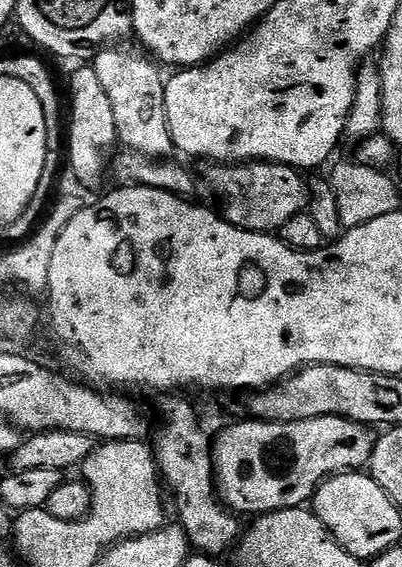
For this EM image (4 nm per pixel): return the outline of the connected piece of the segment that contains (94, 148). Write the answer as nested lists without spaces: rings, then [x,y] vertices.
[[[84,64],[81,70],[76,70],[72,74],[72,110],[70,106],[70,117],[67,119],[66,143],[68,142],[68,154],[72,157],[72,170],[76,173],[76,178],[84,186],[96,190],[100,186],[100,181],[106,174],[106,162],[104,166],[104,153],[118,142],[116,125],[114,124],[114,108],[102,89],[102,83],[98,80],[98,72],[94,72],[91,64]]]

